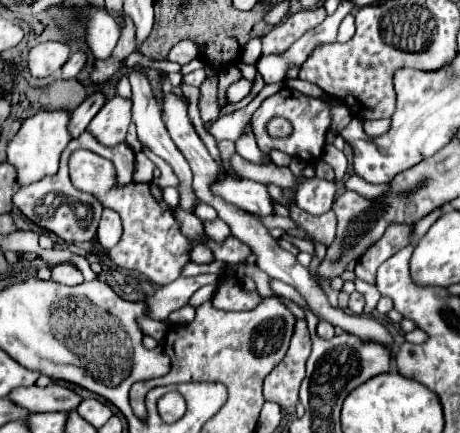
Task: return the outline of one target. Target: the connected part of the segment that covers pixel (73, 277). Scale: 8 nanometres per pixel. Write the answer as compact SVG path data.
M60 263L60 265L52 267L52 277L50 279L60 283L60 285L80 285L84 281L80 269L70 265L70 263Z

